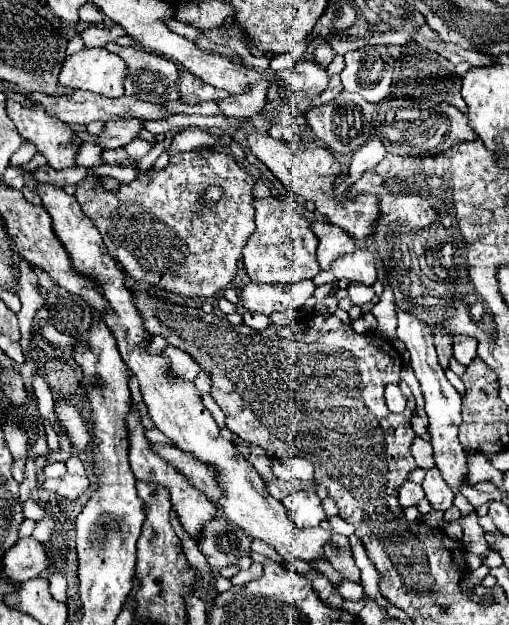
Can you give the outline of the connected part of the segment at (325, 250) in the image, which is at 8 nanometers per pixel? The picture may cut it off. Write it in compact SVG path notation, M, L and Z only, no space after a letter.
M311 221L311 231L315 233L319 247L317 247L317 261L323 271L331 269L331 263L347 253L355 251L355 239L349 237L343 229L327 223L327 221Z

